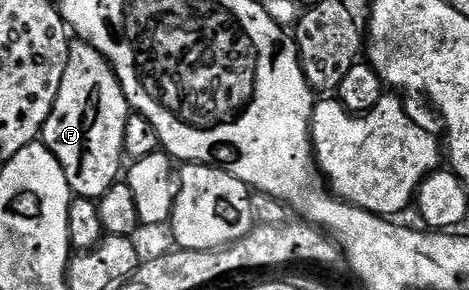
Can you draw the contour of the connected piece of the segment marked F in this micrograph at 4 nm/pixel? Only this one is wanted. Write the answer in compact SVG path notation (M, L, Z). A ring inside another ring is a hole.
M71 40L68 67L64 67L64 79L60 79L60 91L40 141L64 167L74 197L103 197L119 180L124 162L124 127L131 112L113 65L88 42Z

